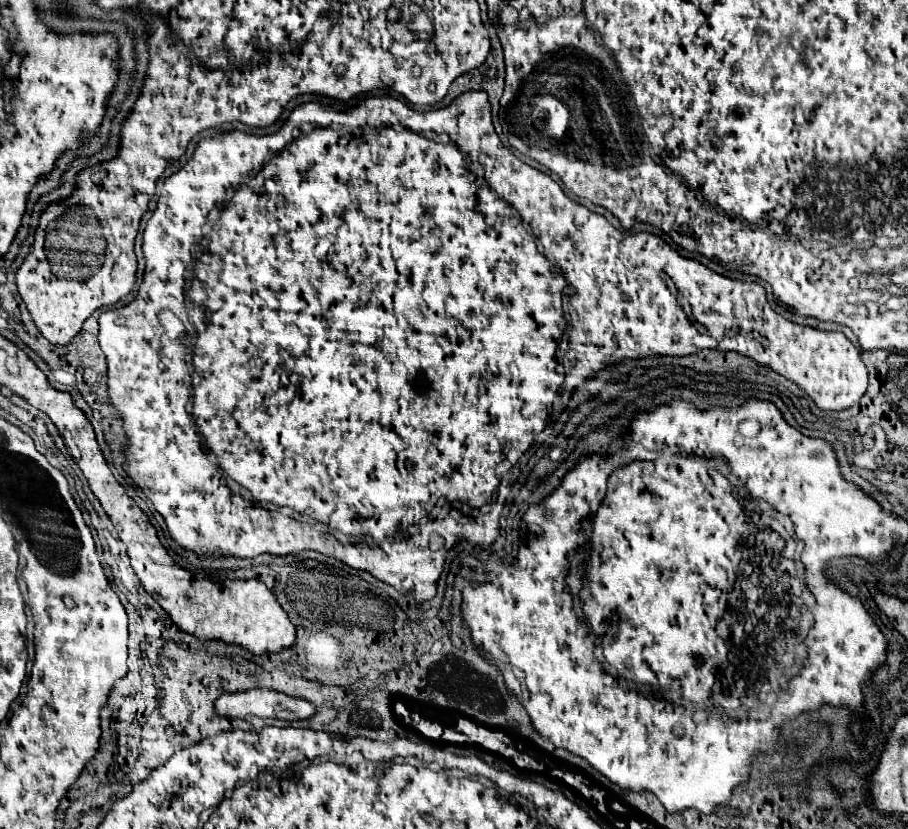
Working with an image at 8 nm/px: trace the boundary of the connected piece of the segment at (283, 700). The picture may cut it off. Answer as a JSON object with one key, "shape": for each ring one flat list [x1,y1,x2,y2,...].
{"shape":[[249,689,235,693,221,693,215,699,213,711,223,717,277,717,277,719,309,719,315,707,305,699,293,699,285,693,269,689]]}

